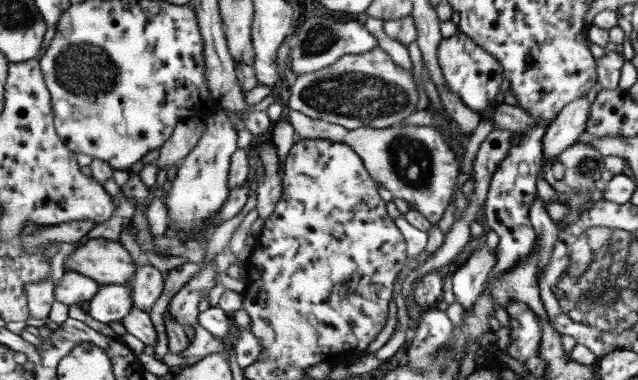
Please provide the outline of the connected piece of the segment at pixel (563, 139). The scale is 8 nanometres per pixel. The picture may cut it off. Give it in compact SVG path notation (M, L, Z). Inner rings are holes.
M585 95L583 97L578 97L577 99L574 99L573 101L570 101L567 105L565 105L565 107L563 107L563 109L561 109L561 111L550 121L550 123L546 127L546 130L543 132L543 135L542 135L542 138L540 141L542 143L542 152L541 152L542 165L541 165L541 170L539 170L537 173L537 177L539 177L539 176L543 177L544 171L542 170L542 166L546 164L546 161L548 159L551 159L552 157L557 157L557 155L559 155L564 149L567 149L567 147L569 147L569 145L571 145L573 142L577 141L579 134L584 131L586 119L589 117L589 110L590 110L589 106L590 106L590 104L589 104L589 102L587 102L587 98L585 98Z

